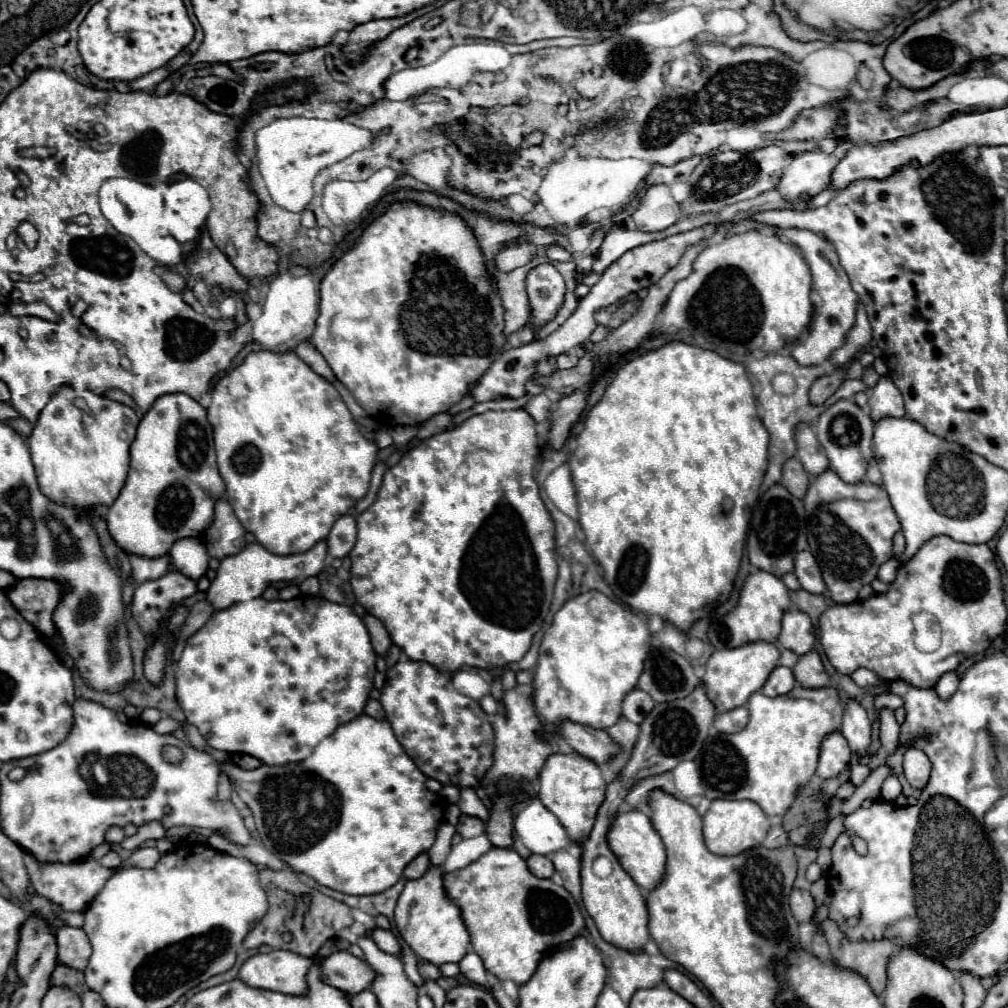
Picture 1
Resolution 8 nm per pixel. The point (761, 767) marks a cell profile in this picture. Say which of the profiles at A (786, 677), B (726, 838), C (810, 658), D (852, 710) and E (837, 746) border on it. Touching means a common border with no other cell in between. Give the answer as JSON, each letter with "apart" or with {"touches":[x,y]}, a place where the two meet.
{"A":{"touches":[778,696]},"B":{"touches":[749,800]},"C":{"touches":[812,688]},"D":{"touches":[842,717]},"E":{"touches":[820,748]}}

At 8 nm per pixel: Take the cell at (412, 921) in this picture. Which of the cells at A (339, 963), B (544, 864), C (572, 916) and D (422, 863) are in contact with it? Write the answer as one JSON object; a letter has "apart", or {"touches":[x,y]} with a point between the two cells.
{"A":"apart","B":"apart","C":{"touches":[459,910]},"D":{"touches":[421,875]}}

